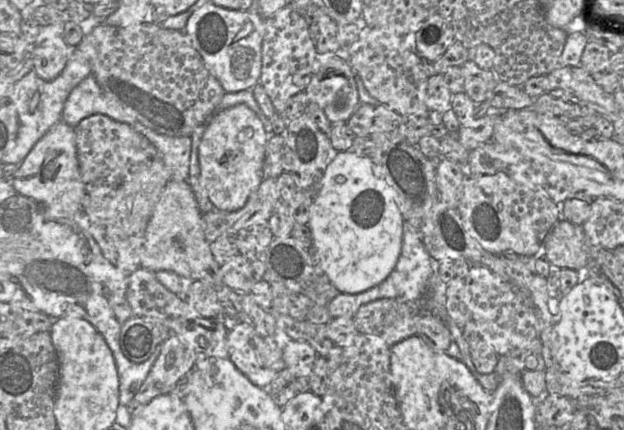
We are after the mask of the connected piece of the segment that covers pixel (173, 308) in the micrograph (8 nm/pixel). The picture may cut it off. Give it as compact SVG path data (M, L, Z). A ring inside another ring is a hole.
M138 268L127 277L126 298L134 316L159 321L174 331L180 341L194 352L195 369L212 369L209 358L225 359L228 352L228 330L215 317L203 317L184 298L169 291L155 276L145 268Z

